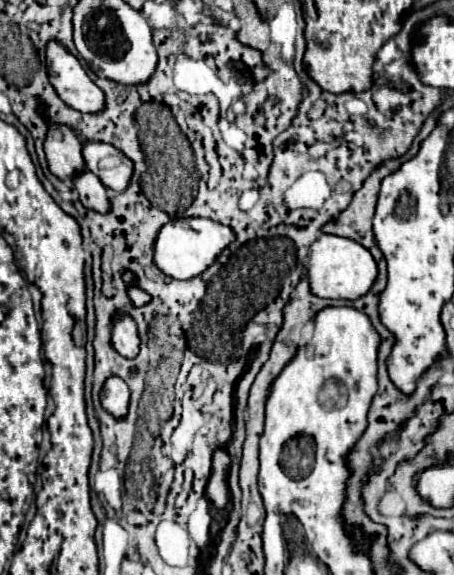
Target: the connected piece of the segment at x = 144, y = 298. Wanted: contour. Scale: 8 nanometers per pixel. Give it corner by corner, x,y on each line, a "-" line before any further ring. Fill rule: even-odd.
125,271
123,279
127,279
127,295
129,295
133,307
143,307
143,305
147,305
151,301
151,295
147,295
147,291
143,291
135,283
135,275
131,275
131,271

